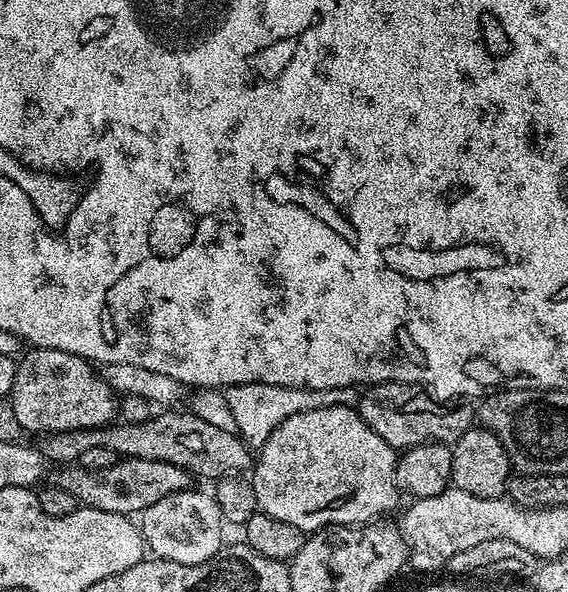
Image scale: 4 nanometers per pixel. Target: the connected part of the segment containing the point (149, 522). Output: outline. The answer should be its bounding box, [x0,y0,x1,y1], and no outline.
[139,490,223,564]

